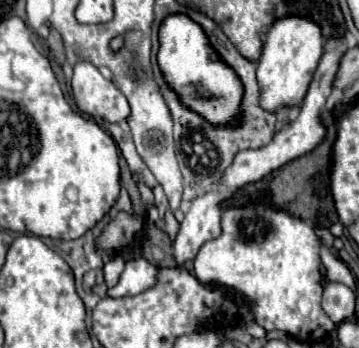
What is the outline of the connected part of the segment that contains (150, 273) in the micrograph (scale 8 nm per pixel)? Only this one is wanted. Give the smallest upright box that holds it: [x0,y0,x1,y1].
[108,259,158,298]

